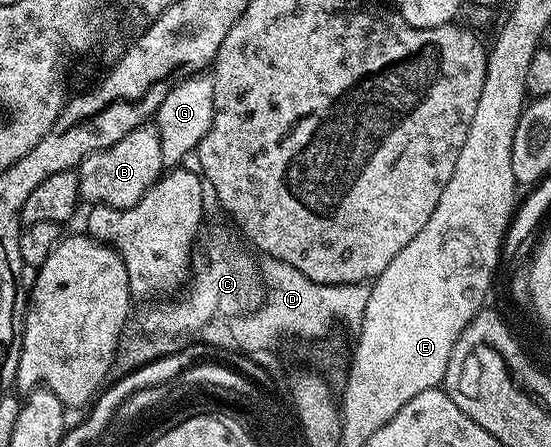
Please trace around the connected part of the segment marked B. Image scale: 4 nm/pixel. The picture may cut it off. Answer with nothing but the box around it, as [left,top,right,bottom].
[76,123,166,208]

